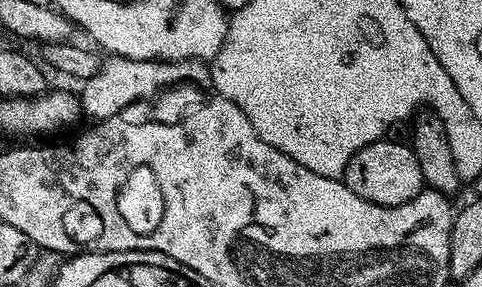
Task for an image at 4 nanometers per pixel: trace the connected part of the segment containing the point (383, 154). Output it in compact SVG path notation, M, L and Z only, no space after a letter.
M377 141L366 145L346 165L342 181L358 197L371 203L382 205L386 209L411 204L412 199L420 191L425 190L426 181L422 177L422 169L418 165L418 157L407 142L388 143Z

